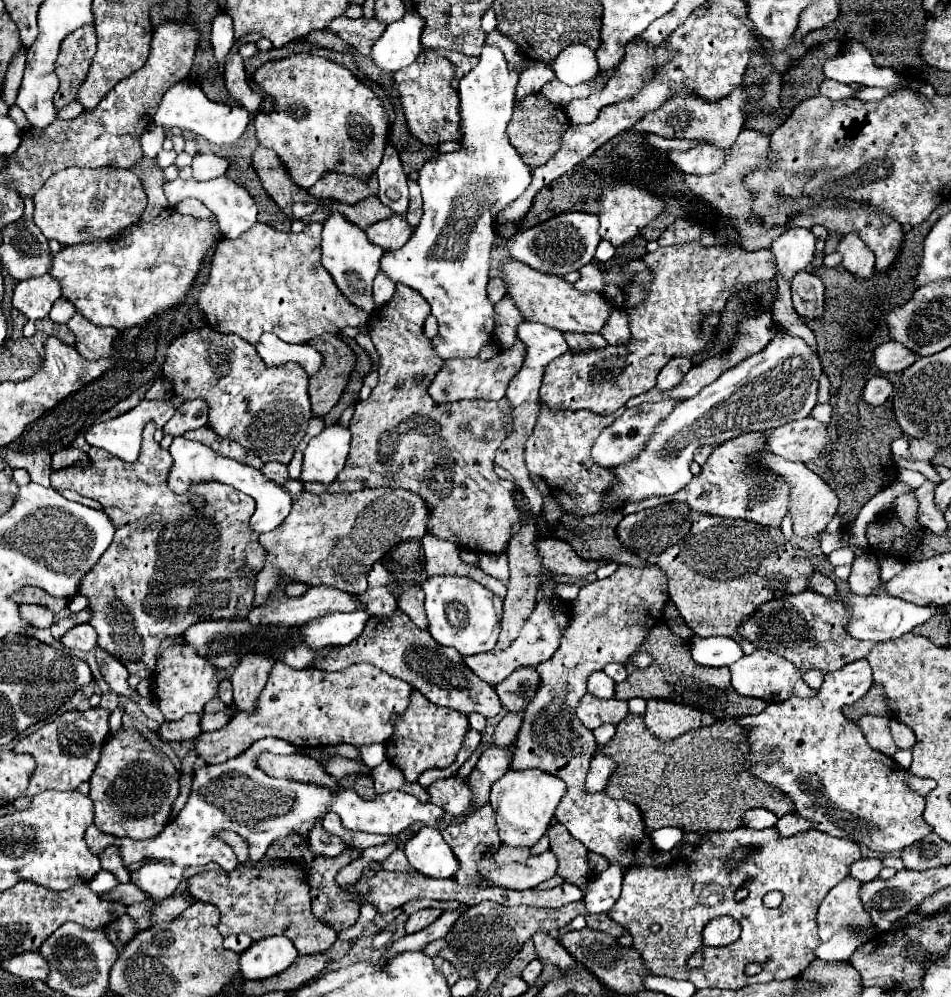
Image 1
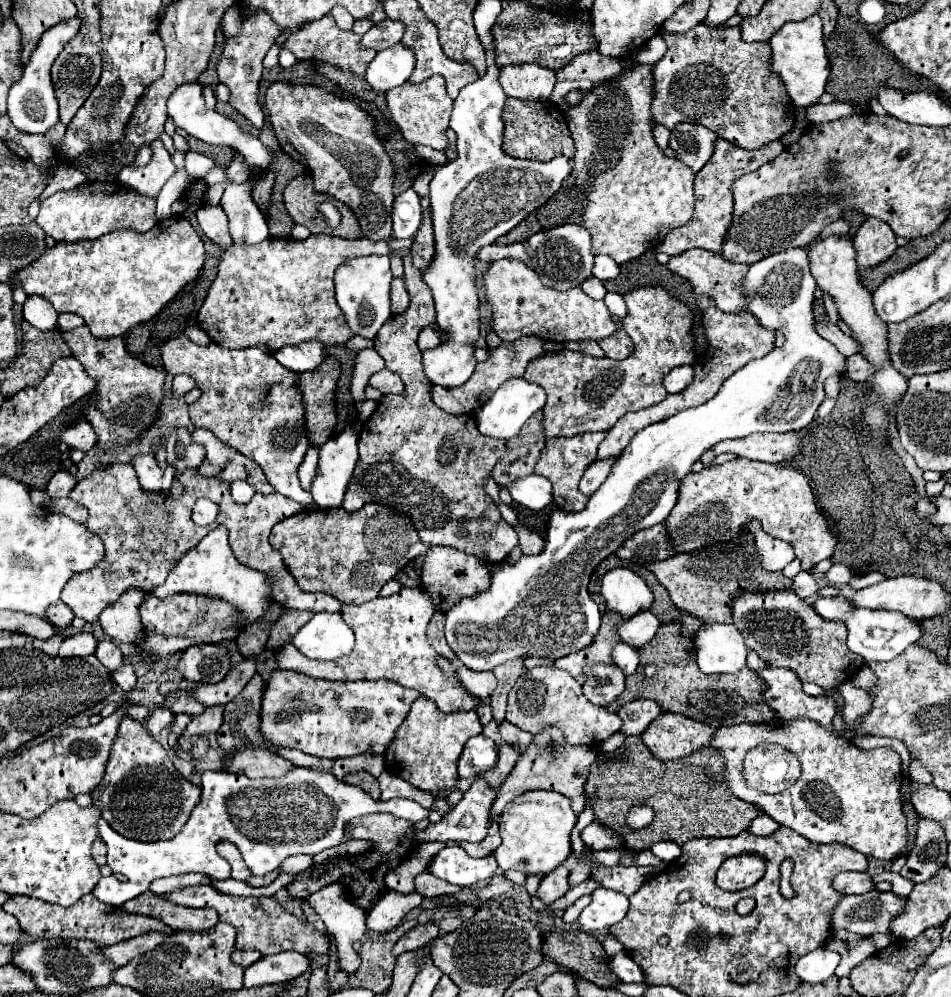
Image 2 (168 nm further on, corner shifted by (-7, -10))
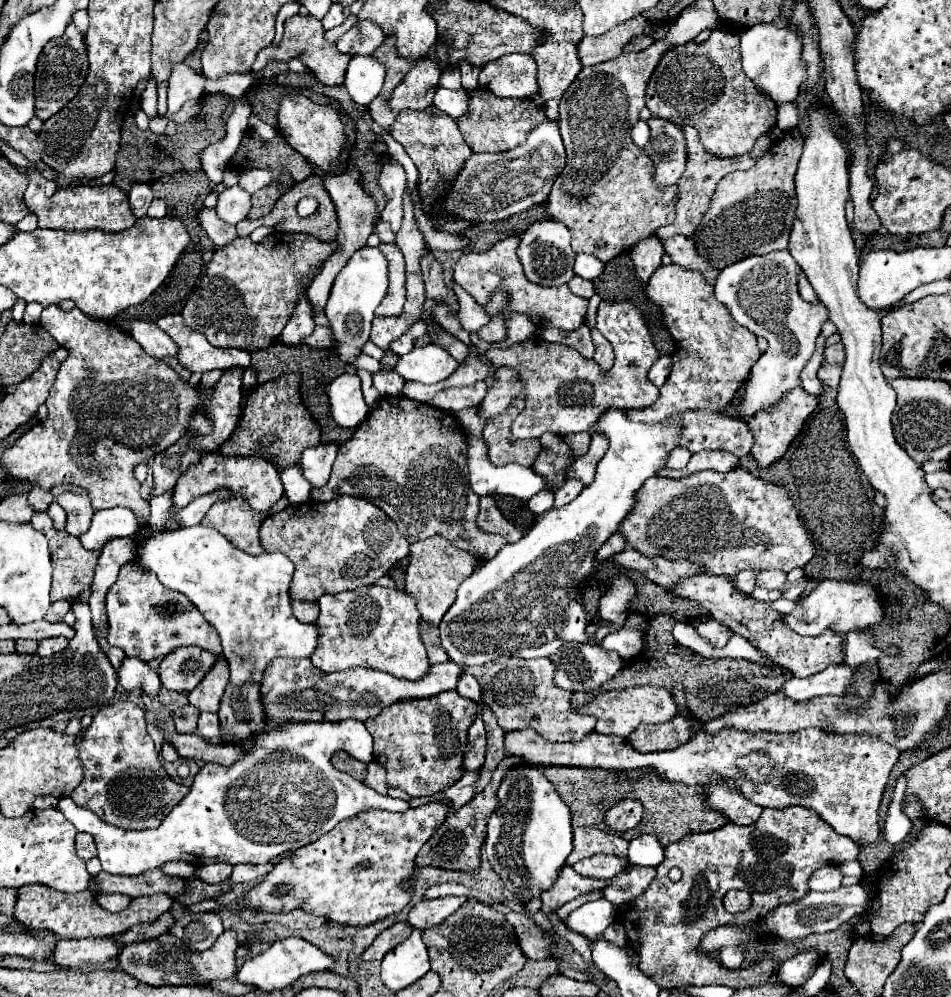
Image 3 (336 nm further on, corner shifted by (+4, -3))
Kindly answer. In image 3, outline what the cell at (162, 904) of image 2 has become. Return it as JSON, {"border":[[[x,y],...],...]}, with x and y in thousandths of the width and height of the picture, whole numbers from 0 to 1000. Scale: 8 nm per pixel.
{"border":[[[184,905],[182,915],[186,915],[186,927],[182,929],[182,939],[199,947],[203,953],[218,953],[226,947],[226,943],[234,937],[232,921],[224,915],[211,915],[203,919],[195,915],[195,909]]]}

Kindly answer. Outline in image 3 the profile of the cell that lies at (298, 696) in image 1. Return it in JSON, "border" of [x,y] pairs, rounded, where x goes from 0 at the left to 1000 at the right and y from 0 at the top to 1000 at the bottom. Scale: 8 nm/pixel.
{"border":[[[289,660],[281,674],[274,688],[277,706],[281,720],[287,726],[304,724],[304,722],[365,722],[373,720],[386,724],[388,720],[401,716],[403,710],[432,700],[451,700],[472,690],[478,690],[481,678],[487,674],[485,668],[476,664],[455,666],[441,682],[424,682],[415,680],[401,672],[390,670],[367,670],[361,674],[338,674],[333,672],[325,660]]]}

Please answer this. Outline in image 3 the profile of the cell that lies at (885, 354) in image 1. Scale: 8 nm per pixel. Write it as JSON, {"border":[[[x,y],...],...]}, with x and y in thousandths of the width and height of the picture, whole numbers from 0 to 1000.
{"border":[[[865,365],[859,373],[859,379],[865,387],[872,387],[872,389],[880,389],[882,385],[882,379],[884,379],[884,369],[882,367],[876,367],[876,365]]]}

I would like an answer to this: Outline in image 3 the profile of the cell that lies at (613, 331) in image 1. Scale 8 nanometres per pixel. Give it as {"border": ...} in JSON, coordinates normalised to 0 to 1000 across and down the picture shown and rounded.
{"border":[[[624,329],[621,331],[621,337],[624,337],[624,345],[626,345],[626,357],[624,361],[632,367],[632,373],[640,373],[642,367],[645,367],[645,361],[647,361],[647,355],[645,355],[645,349],[640,345],[640,341],[628,331]]]}

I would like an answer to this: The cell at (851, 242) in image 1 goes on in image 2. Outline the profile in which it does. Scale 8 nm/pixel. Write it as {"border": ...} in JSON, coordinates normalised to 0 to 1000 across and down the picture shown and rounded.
{"border":[[[911,220],[898,236],[900,266],[921,268],[942,252],[940,232],[925,220]]]}

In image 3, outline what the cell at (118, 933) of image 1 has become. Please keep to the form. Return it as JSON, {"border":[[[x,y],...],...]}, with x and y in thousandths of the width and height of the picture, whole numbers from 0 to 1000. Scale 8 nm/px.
{"border":[[[119,941],[102,943],[60,943],[54,963],[70,971],[87,971],[94,967],[110,965],[117,959],[123,959],[127,949]]]}

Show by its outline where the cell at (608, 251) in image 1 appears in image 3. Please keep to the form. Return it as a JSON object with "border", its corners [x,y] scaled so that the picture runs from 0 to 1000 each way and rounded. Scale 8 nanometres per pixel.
{"border":[[[607,255],[605,259],[605,277],[611,277],[615,281],[624,281],[634,273],[634,263],[619,255]]]}

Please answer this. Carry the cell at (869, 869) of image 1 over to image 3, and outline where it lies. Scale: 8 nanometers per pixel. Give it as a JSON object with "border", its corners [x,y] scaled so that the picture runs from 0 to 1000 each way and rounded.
{"border":[[[868,869],[853,877],[851,891],[859,893],[859,895],[872,895],[872,893],[878,893],[880,889],[884,889],[884,883],[886,883],[886,877],[882,875],[880,869]]]}

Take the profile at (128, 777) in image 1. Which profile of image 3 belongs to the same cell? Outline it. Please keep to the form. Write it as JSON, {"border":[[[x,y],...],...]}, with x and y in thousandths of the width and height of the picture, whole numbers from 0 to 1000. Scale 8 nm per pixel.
{"border":[[[140,704],[106,710],[96,728],[83,738],[81,752],[87,766],[87,784],[77,792],[75,800],[117,828],[129,832],[165,830],[199,794],[197,788],[176,778],[167,754],[152,732],[152,714]]]}

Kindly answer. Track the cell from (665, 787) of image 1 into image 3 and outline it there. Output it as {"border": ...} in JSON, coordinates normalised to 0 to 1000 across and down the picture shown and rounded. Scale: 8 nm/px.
{"border":[[[571,770],[575,782],[584,788],[590,802],[598,808],[603,830],[619,828],[630,832],[640,832],[636,828],[636,814],[651,802],[666,800],[676,806],[676,820],[670,830],[653,835],[657,843],[666,843],[676,837],[691,839],[693,847],[699,851],[708,845],[714,845],[720,837],[729,835],[746,835],[758,830],[762,820],[756,814],[746,814],[741,810],[741,800],[737,788],[716,788],[699,782],[691,782],[691,778],[678,778],[678,774],[632,774],[617,770]]]}

